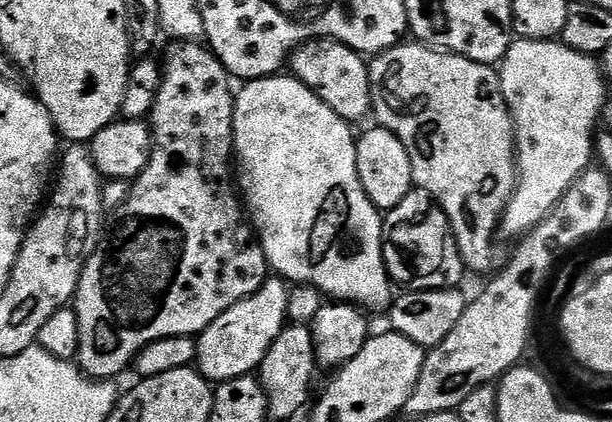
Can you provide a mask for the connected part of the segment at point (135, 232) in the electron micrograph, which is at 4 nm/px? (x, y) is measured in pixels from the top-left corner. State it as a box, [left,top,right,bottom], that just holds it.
[75,41,271,379]

